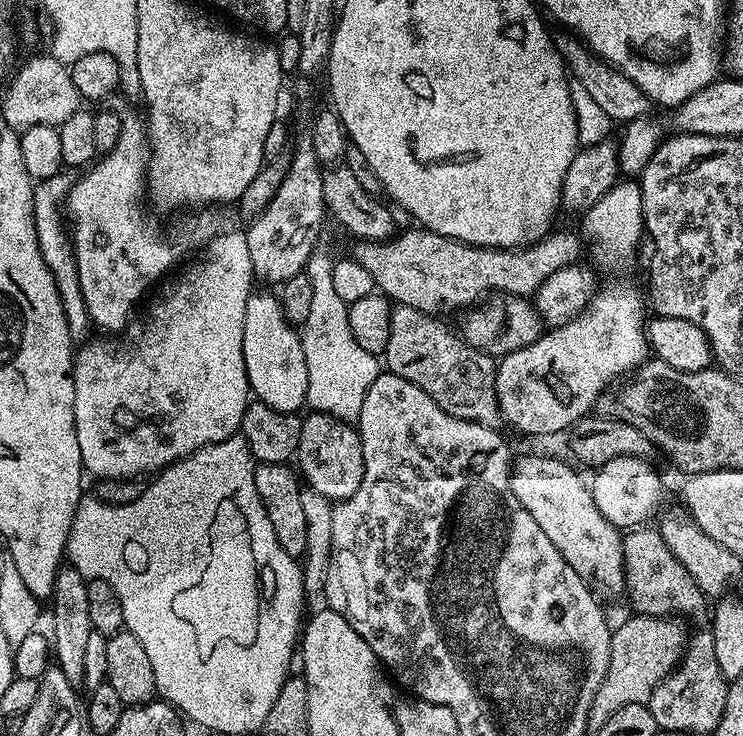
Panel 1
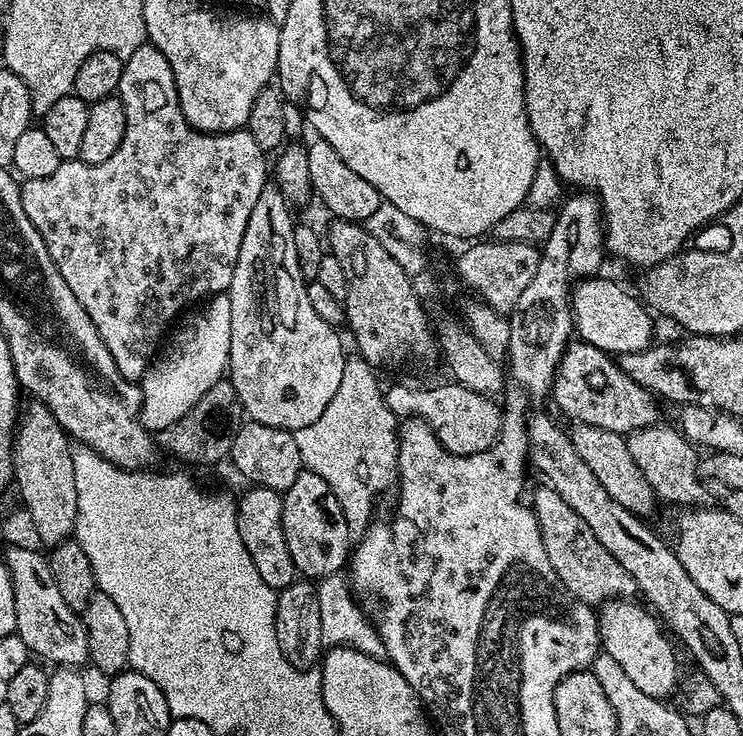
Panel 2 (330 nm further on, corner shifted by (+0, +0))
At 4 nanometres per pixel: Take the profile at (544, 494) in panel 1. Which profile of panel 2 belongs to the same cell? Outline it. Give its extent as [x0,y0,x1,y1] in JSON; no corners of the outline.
[599,601,676,700]

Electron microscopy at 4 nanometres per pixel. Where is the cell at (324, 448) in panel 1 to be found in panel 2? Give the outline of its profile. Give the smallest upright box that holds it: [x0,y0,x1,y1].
[282,470,354,582]

